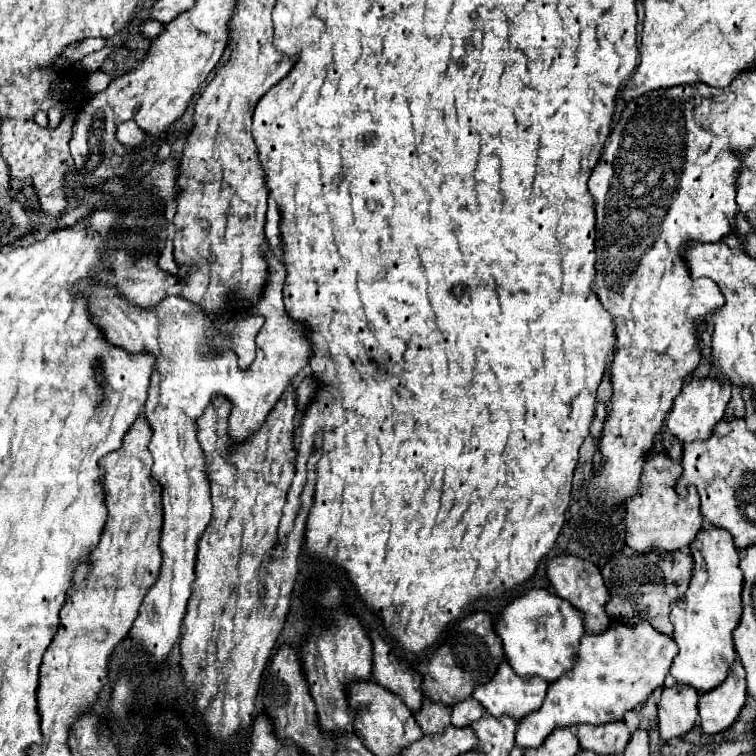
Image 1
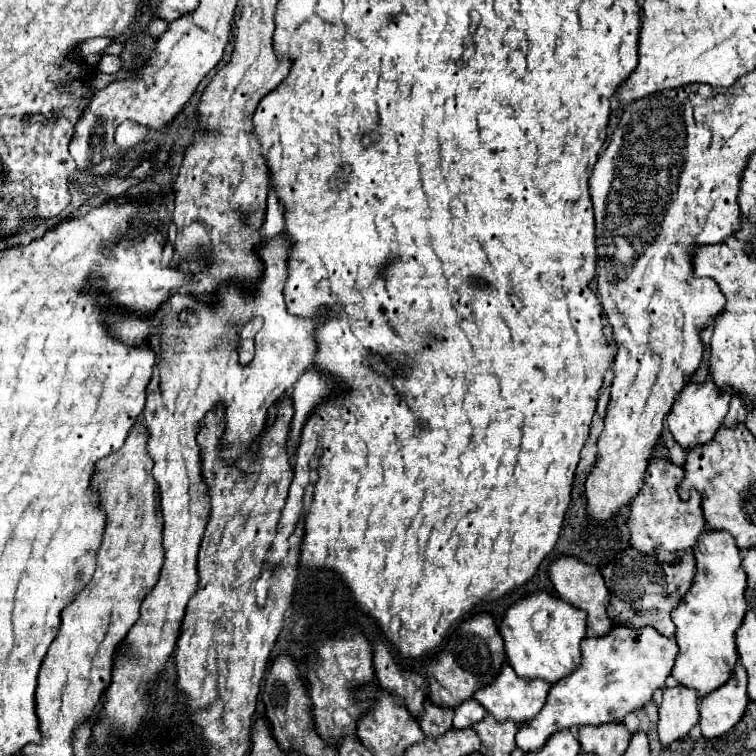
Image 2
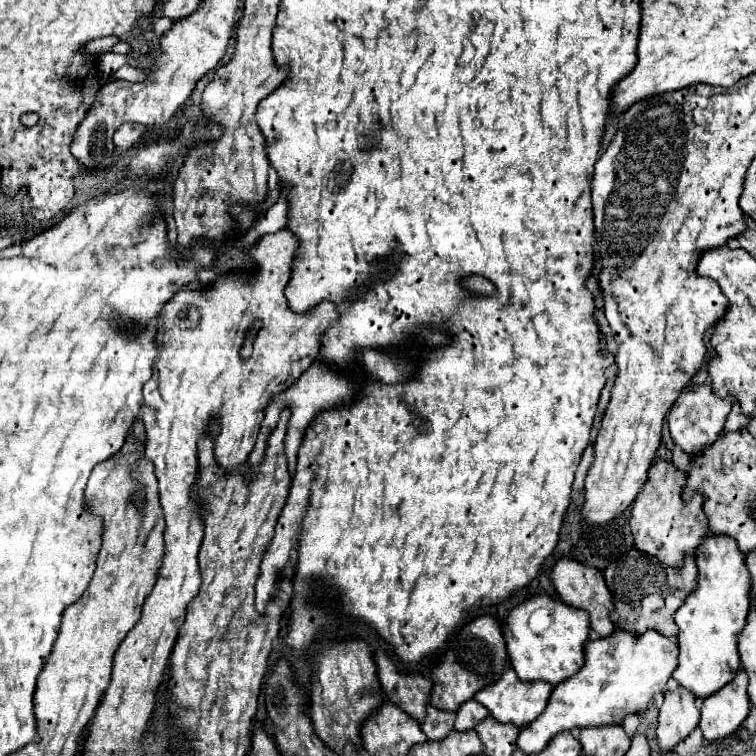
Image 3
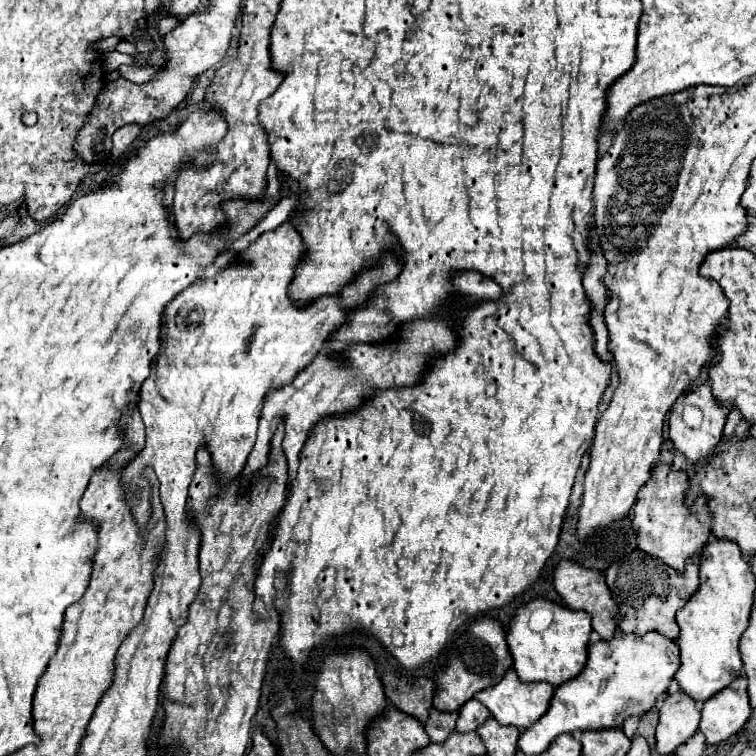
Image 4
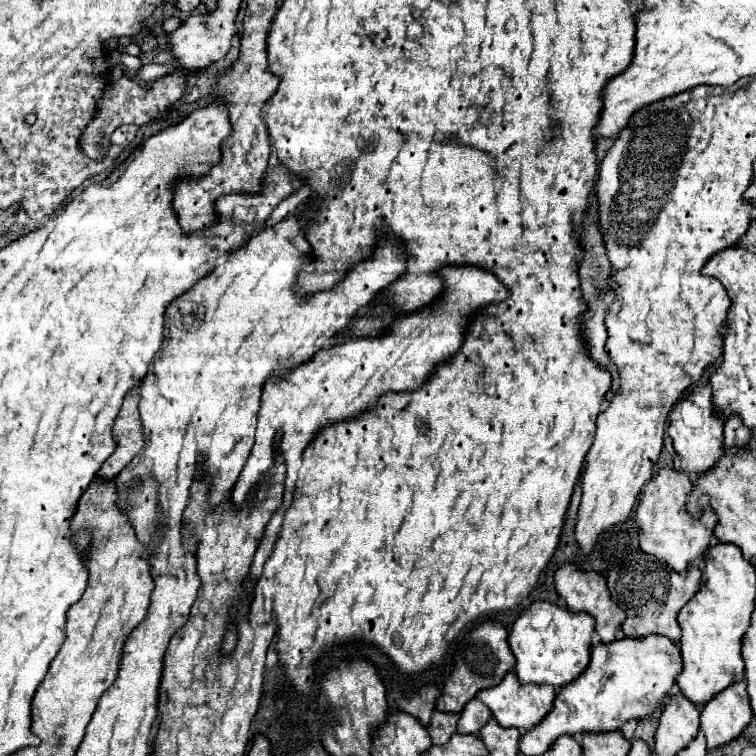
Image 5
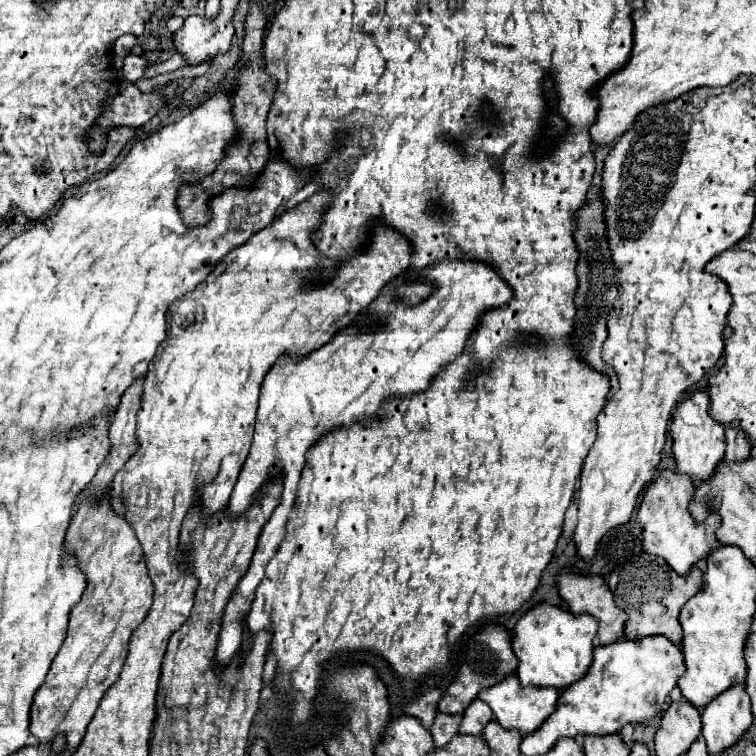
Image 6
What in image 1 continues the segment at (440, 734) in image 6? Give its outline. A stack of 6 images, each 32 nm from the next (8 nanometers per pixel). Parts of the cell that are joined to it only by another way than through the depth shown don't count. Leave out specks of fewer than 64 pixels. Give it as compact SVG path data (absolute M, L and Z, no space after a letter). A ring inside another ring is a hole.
M424 698L422 708L414 714L414 718L424 734L438 734L450 726L450 708L446 704Z

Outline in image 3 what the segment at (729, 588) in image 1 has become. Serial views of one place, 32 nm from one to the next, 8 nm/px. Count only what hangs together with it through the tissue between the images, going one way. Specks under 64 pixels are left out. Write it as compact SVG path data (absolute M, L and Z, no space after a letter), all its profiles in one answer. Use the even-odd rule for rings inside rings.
M706 536L696 548L696 564L698 584L688 594L684 604L674 612L680 654L672 678L680 686L694 692L698 698L706 698L728 684L740 666L738 634L740 628L744 628L748 616L750 576L744 568L744 556L736 548L736 540L732 540L732 536Z

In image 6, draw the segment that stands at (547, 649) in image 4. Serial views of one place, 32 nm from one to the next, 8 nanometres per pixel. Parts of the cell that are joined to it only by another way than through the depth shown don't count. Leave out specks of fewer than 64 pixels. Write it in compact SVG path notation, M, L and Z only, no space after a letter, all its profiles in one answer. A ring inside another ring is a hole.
M546 602L532 606L518 620L512 634L512 650L518 658L516 676L520 684L552 686L556 690L564 690L568 688L568 684L580 680L592 664L592 650L594 650L592 640L596 636L596 630L598 624L594 616L572 614Z

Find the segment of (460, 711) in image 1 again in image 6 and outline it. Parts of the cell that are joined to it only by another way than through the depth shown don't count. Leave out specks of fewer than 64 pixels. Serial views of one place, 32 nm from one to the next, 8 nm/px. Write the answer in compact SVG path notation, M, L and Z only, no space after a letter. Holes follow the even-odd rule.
M472 700L462 714L462 722L458 730L460 734L480 736L484 730L484 724L488 724L490 720L492 720L492 710L482 700Z

